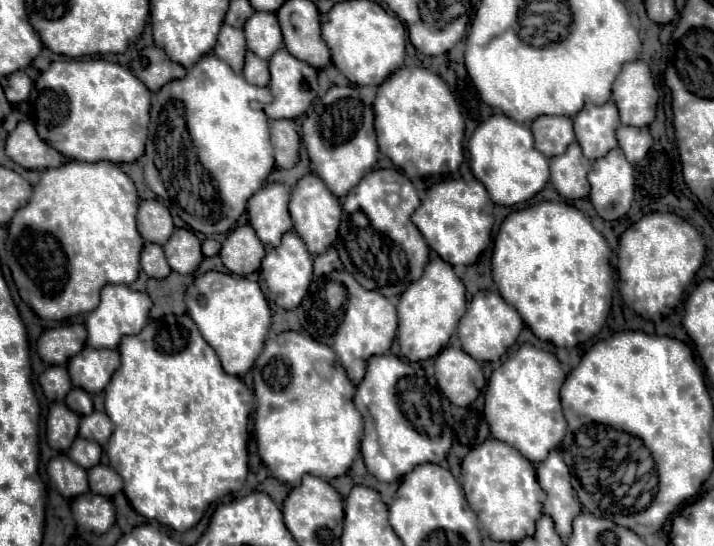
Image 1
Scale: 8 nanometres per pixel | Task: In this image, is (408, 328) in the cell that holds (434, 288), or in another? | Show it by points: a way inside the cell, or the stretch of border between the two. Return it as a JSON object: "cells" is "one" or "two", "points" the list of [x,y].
{"cells":"one","points":[[422,309]]}

